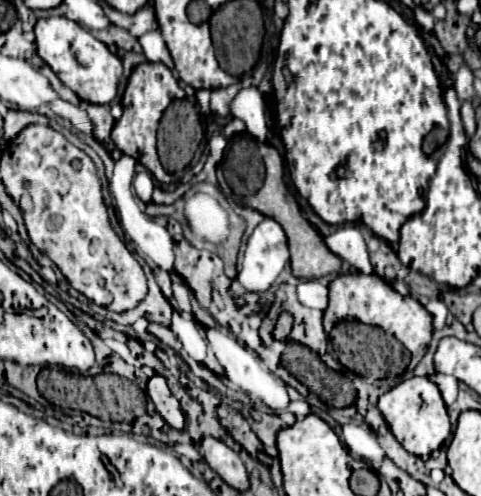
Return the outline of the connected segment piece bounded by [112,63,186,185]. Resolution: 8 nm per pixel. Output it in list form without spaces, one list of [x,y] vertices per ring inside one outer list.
[[[142,63],[138,65],[126,85],[124,97],[122,97],[122,117],[116,121],[112,129],[112,141],[116,147],[124,153],[134,157],[138,163],[142,163],[146,169],[152,171],[158,183],[170,185],[174,183],[174,175],[166,173],[164,167],[158,161],[156,153],[156,131],[158,131],[158,119],[162,117],[164,109],[174,101],[186,97],[184,89],[180,89],[174,73],[164,63]]]

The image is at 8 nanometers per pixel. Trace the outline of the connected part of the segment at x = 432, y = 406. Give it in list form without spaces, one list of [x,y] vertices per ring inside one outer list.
[[[412,377],[406,379],[402,383],[398,383],[394,389],[390,389],[388,393],[384,393],[378,399],[378,409],[384,415],[390,431],[394,433],[394,437],[400,441],[400,445],[410,453],[410,431],[440,431],[440,433],[428,433],[428,435],[438,435],[438,437],[420,437],[414,441],[426,441],[426,449],[422,449],[426,455],[430,455],[430,451],[436,451],[442,447],[442,443],[450,437],[452,427],[450,427],[450,419],[448,419],[448,411],[446,405],[442,401],[440,389],[436,387],[436,383],[432,383],[428,377]]]

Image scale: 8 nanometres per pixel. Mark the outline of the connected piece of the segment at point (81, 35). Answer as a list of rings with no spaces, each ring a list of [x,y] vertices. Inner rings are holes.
[[[60,15],[40,19],[34,27],[34,33],[38,55],[50,65],[50,69],[60,77],[60,81],[68,85],[82,101],[106,105],[116,97],[118,81],[122,77],[122,63],[90,31]]]

